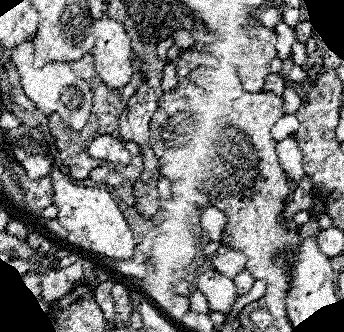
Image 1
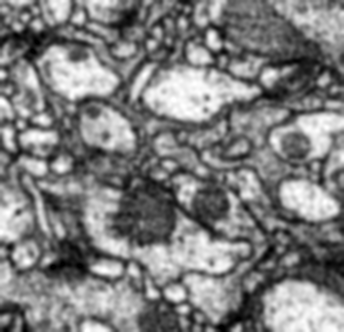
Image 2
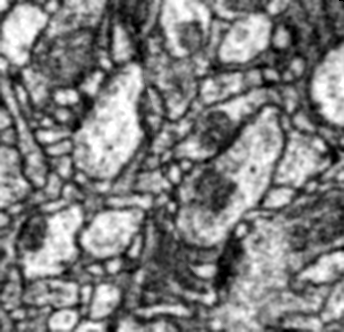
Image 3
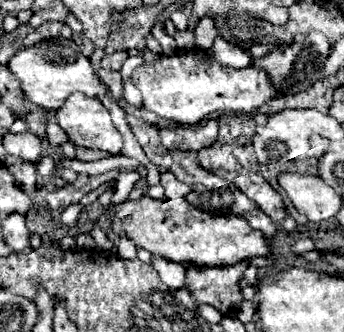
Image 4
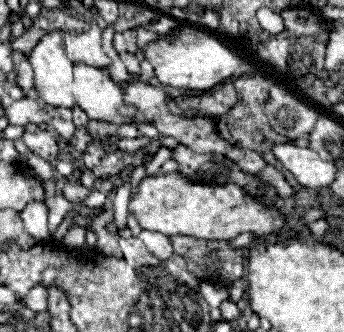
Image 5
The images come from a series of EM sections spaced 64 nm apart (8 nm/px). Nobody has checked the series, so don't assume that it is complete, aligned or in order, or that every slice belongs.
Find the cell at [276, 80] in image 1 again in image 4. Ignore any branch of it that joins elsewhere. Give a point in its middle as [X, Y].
[173, 274]

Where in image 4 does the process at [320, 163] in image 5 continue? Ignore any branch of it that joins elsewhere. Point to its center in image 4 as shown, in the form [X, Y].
[308, 195]

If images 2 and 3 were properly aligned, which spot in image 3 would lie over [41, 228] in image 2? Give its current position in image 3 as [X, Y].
[188, 324]

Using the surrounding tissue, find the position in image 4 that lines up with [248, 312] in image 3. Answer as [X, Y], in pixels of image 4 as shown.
[58, 292]

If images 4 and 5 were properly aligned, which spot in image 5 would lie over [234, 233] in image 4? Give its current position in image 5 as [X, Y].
[231, 207]

